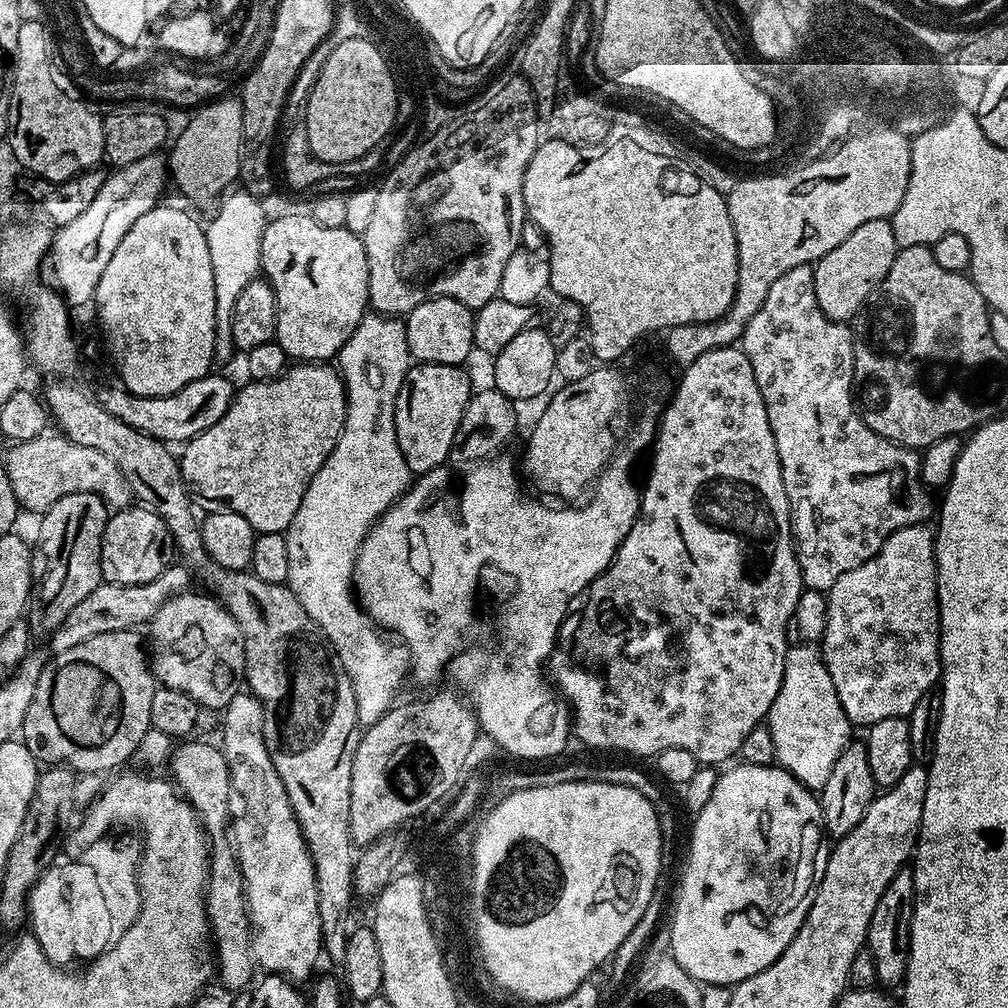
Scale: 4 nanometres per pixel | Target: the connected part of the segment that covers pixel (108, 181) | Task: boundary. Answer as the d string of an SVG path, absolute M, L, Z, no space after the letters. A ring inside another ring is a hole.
M157 154L138 158L126 166L109 171L104 177L102 190L94 197L94 202L86 206L85 212L78 214L74 222L66 222L55 229L52 247L46 257L46 276L53 289L59 292L69 305L84 304L96 295L98 278L106 271L106 265L118 250L118 242L146 214L146 210L161 203L164 183L167 185L170 173L163 155Z

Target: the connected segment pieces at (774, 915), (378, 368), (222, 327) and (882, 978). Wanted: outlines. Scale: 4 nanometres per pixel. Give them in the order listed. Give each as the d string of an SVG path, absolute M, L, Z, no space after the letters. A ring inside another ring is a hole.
M740 762L737 765L737 768L725 767L719 773L710 800L692 820L692 841L688 844L688 861L685 862L684 873L680 876L680 889L676 892L676 909L670 915L672 923L671 959L676 960L678 966L682 966L682 970L686 970L686 974L693 976L701 985L735 986L741 984L746 978L769 968L779 958L782 950L786 950L786 946L790 946L794 934L798 934L798 930L814 902L820 880L826 870L830 851L829 845L824 845L826 833L822 818L822 806L813 789L802 786L802 782L798 782L798 778L794 778L786 769L776 764L754 766Z
M371 310L365 312L354 334L350 334L346 346L342 346L338 357L338 371L344 377L344 388L348 391L344 429L334 450L330 450L326 462L322 462L322 470L318 470L310 486L306 486L306 494L302 494L302 506L298 506L298 514L292 516L290 526L286 529L290 554L287 585L298 598L298 602L302 602L302 610L306 610L310 618L314 618L314 622L322 629L324 637L330 641L333 650L338 654L354 686L358 718L364 726L378 722L378 718L385 716L389 708L393 707L397 699L396 691L399 690L404 675L408 676L410 672L407 648L399 643L387 644L384 641L385 633L364 611L354 591L356 557L360 555L360 548L364 545L368 531L408 491L414 480L414 473L406 466L406 458L402 458L394 426L396 399L402 390L402 382L409 367L410 353L404 320L394 316L381 316Z
M232 190L227 193L219 201L220 209L217 210L216 213L212 216L212 221L207 221L206 227L204 229L204 233L206 234L206 246L210 246L210 262L214 265L214 322L216 323L216 337L214 338L214 350L212 351L213 357L217 361L220 360L228 360L232 356L232 352L234 353L234 345L232 342L232 323L234 322L234 305L238 302L238 297L241 296L242 290L246 290L246 286L250 286L250 282L254 279L257 279L261 275L260 270L260 259L262 258L262 234L266 230L266 226L268 225L268 221L270 219L269 213L264 213L264 208L262 205L261 197L251 196L250 193L243 190Z
M905 866L898 870L898 874L894 874L894 878L890 878L890 886L882 890L882 898L878 898L878 906L874 906L874 914L870 918L866 941L866 950L874 958L877 985L888 990L899 989L904 982L904 971L908 965L913 906L914 878L911 867Z

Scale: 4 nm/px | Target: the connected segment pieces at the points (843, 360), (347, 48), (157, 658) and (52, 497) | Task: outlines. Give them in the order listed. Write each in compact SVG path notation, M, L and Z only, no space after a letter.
M809 265L794 266L794 270L786 270L774 286L770 286L770 294L766 294L766 302L750 318L742 337L742 351L750 358L750 366L754 366L754 382L758 382L758 390L762 394L762 402L766 406L766 418L770 418L770 430L774 434L774 446L778 450L782 482L786 486L788 506L792 510L792 534L796 545L796 557L800 560L800 573L804 579L805 589L821 588L827 590L846 574L846 570L854 570L854 566L862 566L870 558L874 558L882 550L886 538L906 526L914 526L931 521L934 516L933 493L924 484L920 476L920 457L913 449L904 448L900 444L891 444L886 438L874 434L870 426L860 417L857 401L854 399L854 350L852 349L853 329L847 323L826 318L818 306L818 298L814 294L814 274Z
M343 40L326 64L312 81L312 92L308 96L308 103L303 109L302 123L308 132L310 150L318 158L326 162L350 162L366 154L371 148L383 145L384 135L395 125L396 81L387 61L379 52L375 44L366 40Z
M189 590L170 598L150 621L152 674L163 687L190 694L201 709L223 710L246 684L244 635L219 600L196 591Z
M62 434L52 435L15 441L2 460L16 503L23 511L25 508L28 512L43 514L54 506L54 502L58 502L58 498L66 498L66 494L91 492L101 496L112 510L127 508L133 503L134 497L126 478L122 478L122 470L118 470L118 466L114 466L113 460L106 458L102 450L78 446L78 442L70 442Z

